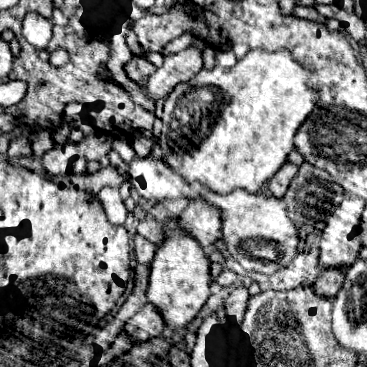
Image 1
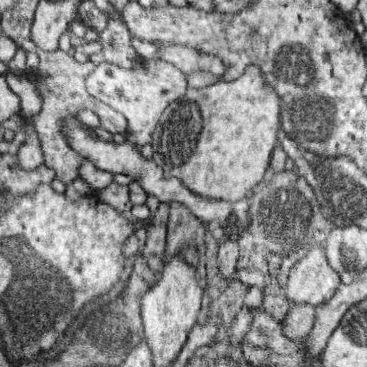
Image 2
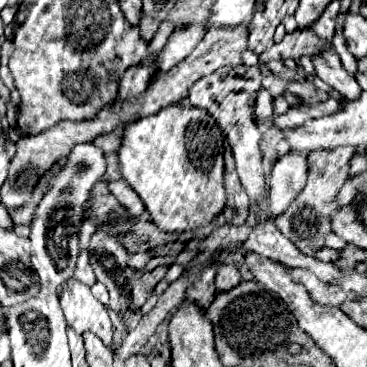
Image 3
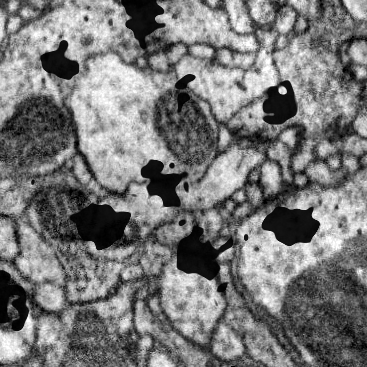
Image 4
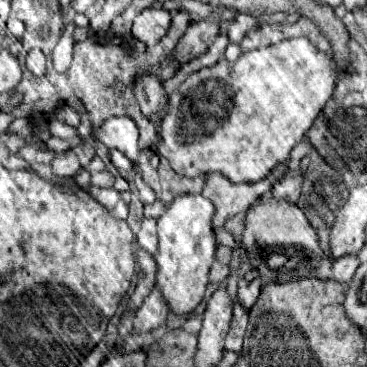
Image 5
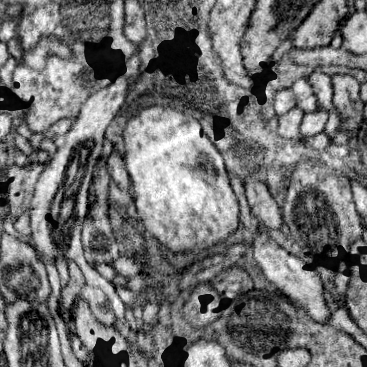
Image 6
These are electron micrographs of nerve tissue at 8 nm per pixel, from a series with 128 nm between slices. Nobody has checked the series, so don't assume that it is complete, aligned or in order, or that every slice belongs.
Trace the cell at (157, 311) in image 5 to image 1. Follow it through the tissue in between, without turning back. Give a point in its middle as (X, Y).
(148, 324)

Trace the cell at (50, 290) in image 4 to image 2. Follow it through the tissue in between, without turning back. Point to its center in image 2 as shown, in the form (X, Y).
(299, 321)

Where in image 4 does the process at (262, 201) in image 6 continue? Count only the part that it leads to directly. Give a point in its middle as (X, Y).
(227, 91)

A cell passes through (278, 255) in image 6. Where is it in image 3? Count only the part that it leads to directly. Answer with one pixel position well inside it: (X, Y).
(327, 325)

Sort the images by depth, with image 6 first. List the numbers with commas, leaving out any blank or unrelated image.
6, 3, 2, 4, 1, 5

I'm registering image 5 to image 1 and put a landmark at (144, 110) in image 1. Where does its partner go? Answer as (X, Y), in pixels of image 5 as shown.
(137, 114)

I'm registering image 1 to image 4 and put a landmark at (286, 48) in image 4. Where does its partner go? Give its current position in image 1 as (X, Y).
(77, 46)

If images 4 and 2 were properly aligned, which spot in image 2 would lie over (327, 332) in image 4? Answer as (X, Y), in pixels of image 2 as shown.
(42, 325)

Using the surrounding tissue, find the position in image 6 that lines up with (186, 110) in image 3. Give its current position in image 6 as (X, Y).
(183, 110)

